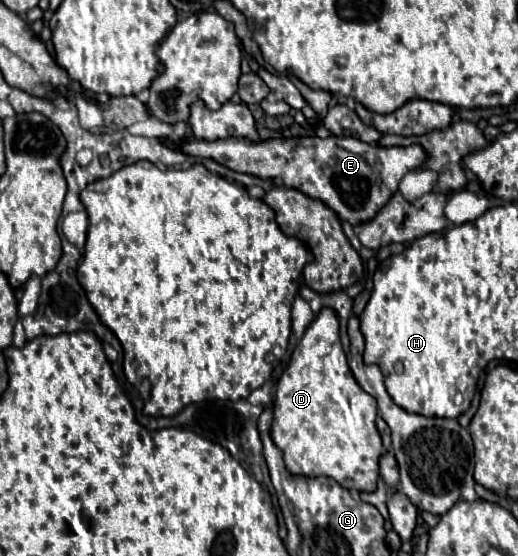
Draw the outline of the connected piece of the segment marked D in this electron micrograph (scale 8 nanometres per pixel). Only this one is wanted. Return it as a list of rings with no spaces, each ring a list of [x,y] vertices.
[[[332,309],[316,315],[278,379],[270,435],[292,475],[326,475],[346,489],[376,491],[378,457],[384,453],[376,429],[376,399],[362,391],[348,367]]]

